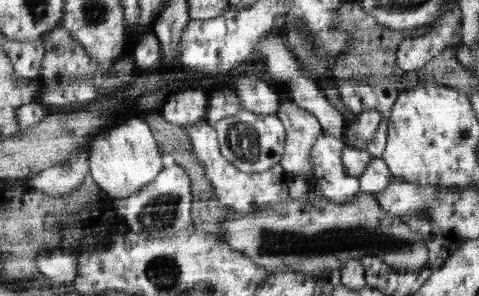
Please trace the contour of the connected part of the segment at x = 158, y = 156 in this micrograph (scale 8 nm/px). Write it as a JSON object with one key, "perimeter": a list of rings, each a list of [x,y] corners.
{"perimeter":[[[133,117],[120,121],[104,132],[99,132],[86,146],[94,181],[113,199],[126,199],[140,193],[144,187],[156,181],[164,170],[161,146],[153,126],[146,119]]]}

